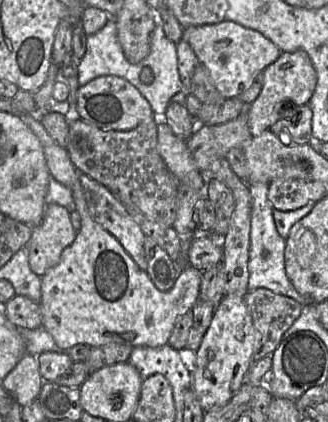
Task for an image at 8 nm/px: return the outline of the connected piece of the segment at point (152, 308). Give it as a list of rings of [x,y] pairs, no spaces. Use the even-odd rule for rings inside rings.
[[[21,114],[20,118],[39,139],[50,176],[70,189],[73,209],[81,216],[81,228],[77,232],[75,240],[63,250],[58,264],[41,277],[39,304],[42,327],[53,337],[63,352],[67,352],[77,344],[86,344],[92,348],[109,343],[127,343],[133,347],[158,347],[167,344],[175,322],[184,314],[191,312],[199,298],[202,271],[188,265],[182,270],[169,291],[160,291],[147,272],[138,267],[120,242],[90,216],[85,193],[79,181],[80,172],[72,164],[67,150],[50,137],[37,115]]]

